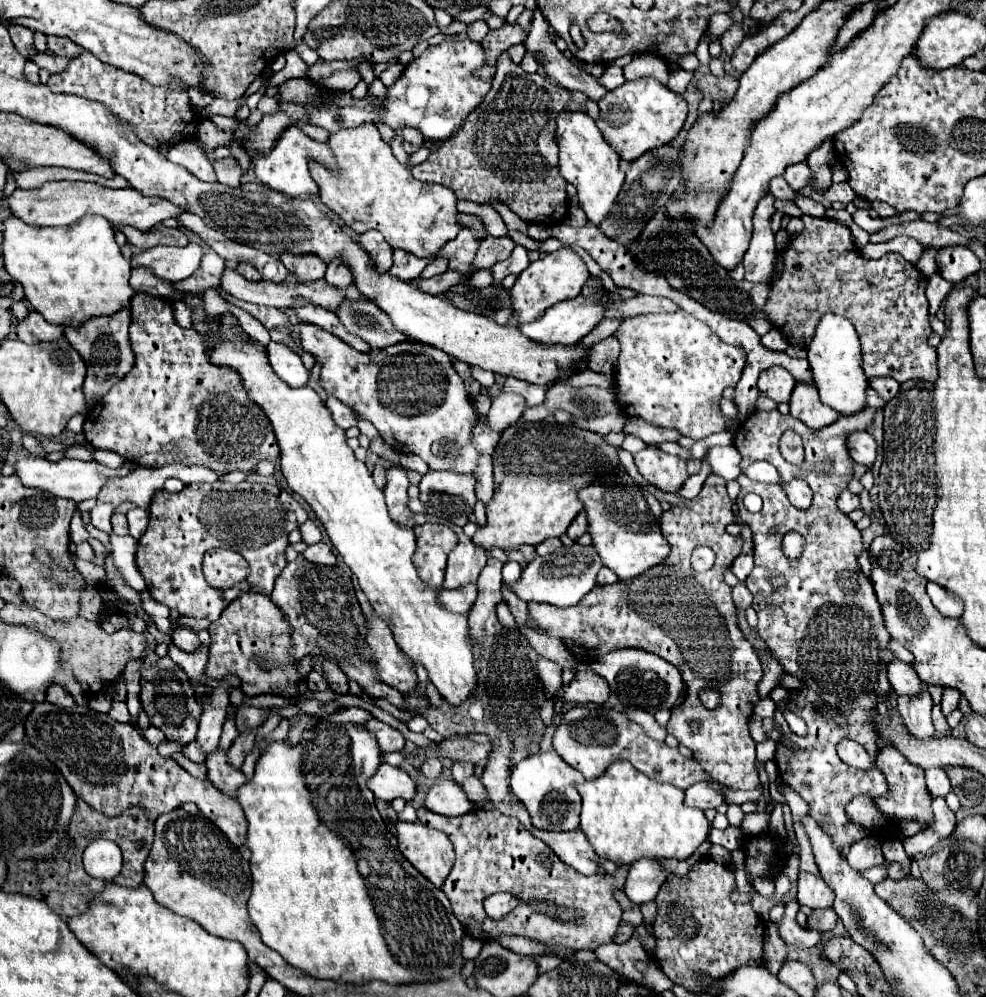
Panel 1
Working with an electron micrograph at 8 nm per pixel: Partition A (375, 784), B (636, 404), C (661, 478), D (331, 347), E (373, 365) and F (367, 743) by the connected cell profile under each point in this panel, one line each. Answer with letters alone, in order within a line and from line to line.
A
B
C
D E
F

